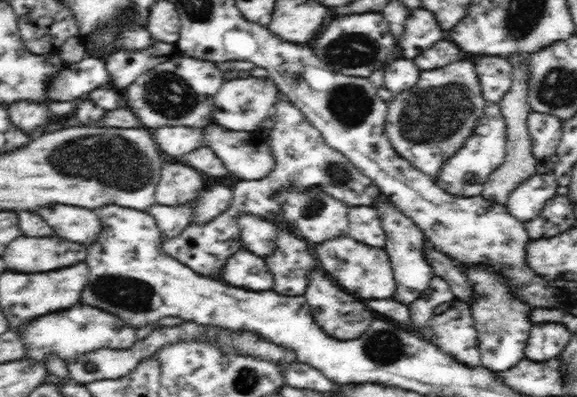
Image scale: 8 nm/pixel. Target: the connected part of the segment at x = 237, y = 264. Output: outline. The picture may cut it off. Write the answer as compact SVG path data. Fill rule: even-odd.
M244 247L230 256L226 265L216 273L216 277L224 283L266 291L274 287L274 277L268 273L265 258L244 249Z

